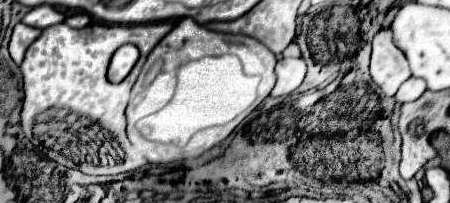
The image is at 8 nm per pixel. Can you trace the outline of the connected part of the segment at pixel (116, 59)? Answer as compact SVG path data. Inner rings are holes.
M127 43L127 45L119 47L119 49L115 51L113 59L111 59L107 79L109 79L111 83L121 83L121 81L129 75L129 71L131 71L133 65L137 63L137 59L139 59L139 49L137 49L135 45Z

